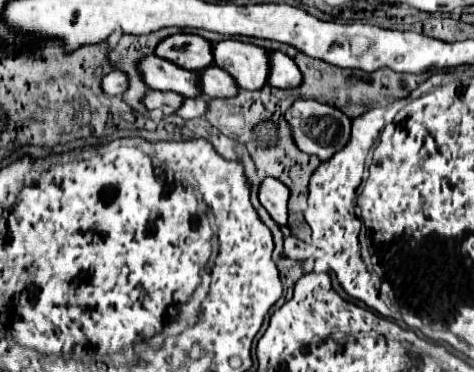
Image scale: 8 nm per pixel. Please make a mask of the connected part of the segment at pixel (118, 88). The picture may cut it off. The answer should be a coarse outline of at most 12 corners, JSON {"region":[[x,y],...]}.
{"region":[[111,71],[101,87],[109,95],[121,95],[129,87],[125,71]]}

